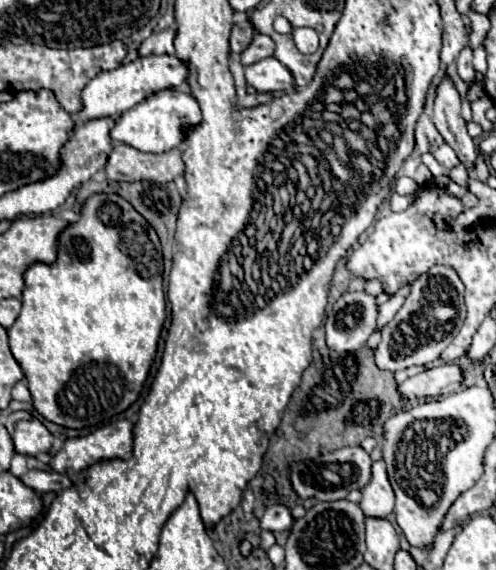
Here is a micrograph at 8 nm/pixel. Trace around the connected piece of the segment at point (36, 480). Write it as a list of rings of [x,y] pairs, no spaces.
[[[28,470],[26,474],[20,476],[20,480],[38,494],[60,492],[62,488],[68,488],[72,484],[68,476],[62,476],[58,472],[48,472],[48,470]]]

